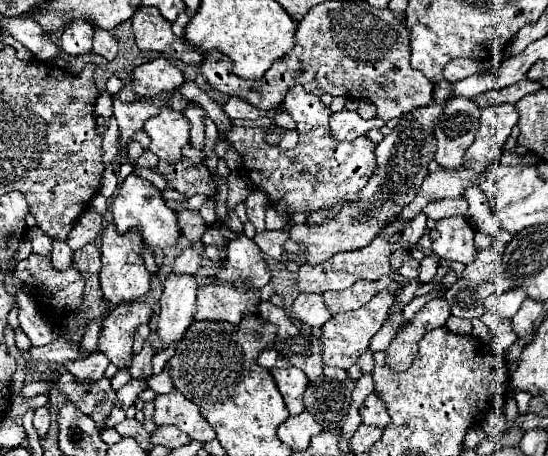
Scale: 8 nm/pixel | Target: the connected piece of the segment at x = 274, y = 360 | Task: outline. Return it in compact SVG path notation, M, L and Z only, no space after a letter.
M270 349L270 351L262 351L260 357L258 357L258 365L260 367L266 367L266 369L274 369L274 367L288 367L288 361L276 351L276 349Z

